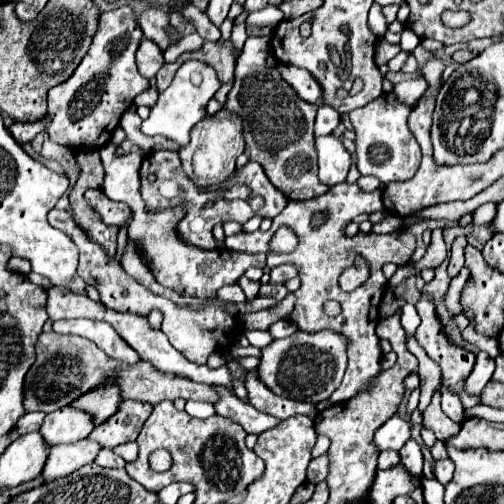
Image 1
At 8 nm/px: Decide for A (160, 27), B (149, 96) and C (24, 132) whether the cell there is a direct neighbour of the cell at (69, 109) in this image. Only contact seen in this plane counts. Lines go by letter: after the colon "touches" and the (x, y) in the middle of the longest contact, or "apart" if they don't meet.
A: touches (140, 27)
B: touches (139, 94)
C: touches (49, 120)

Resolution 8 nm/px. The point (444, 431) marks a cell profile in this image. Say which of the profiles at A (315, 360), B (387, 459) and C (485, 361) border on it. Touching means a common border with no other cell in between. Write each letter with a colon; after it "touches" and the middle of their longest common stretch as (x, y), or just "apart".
A: apart
B: apart
C: apart

